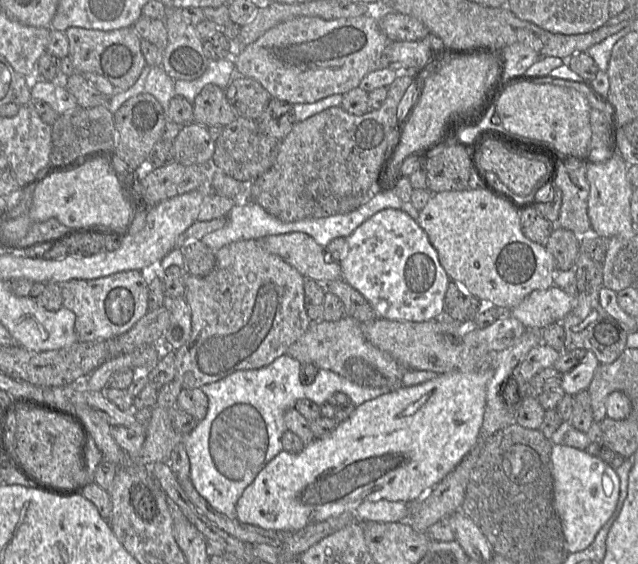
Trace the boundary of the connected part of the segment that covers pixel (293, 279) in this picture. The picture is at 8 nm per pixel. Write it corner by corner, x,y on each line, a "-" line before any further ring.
254,239
239,240
239,241
235,241
235,242
226,244
223,247
221,247
220,249
218,249
215,252
215,265
210,273
208,273
205,276
201,276
201,277
188,274
188,276
186,278
186,288
185,288
185,293
184,293
183,297
186,300
188,307
190,309
190,312
191,312
191,334
190,334
188,341
183,346
181,346
178,350
175,351
176,374
175,374
175,378
173,380
178,381
180,383
180,385
182,386
182,388
200,388
205,384
216,382
238,370
259,369
259,368
265,367
265,366
269,365
270,363
272,363
276,358
285,354
287,349
289,348
289,346
291,346
296,340
298,340
307,331
308,327
311,324
311,321
306,313
306,309
304,306
303,280
304,279
303,279
302,275
295,268
293,268
291,265
286,263
279,256
266,251
261,246
260,240
254,240

